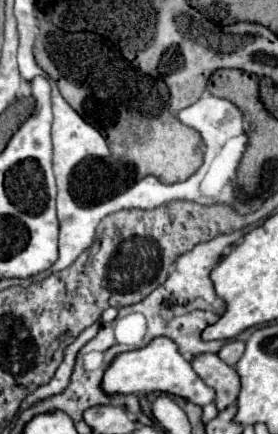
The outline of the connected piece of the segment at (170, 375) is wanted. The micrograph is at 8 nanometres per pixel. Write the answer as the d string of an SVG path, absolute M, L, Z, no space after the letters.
M156 337L142 349L126 351L120 353L114 363L108 367L104 375L104 391L106 393L154 393L154 391L164 391L172 395L180 395L196 405L208 405L214 401L216 393L212 387L208 387L192 369L190 361L182 357L178 351L178 345L170 337Z

